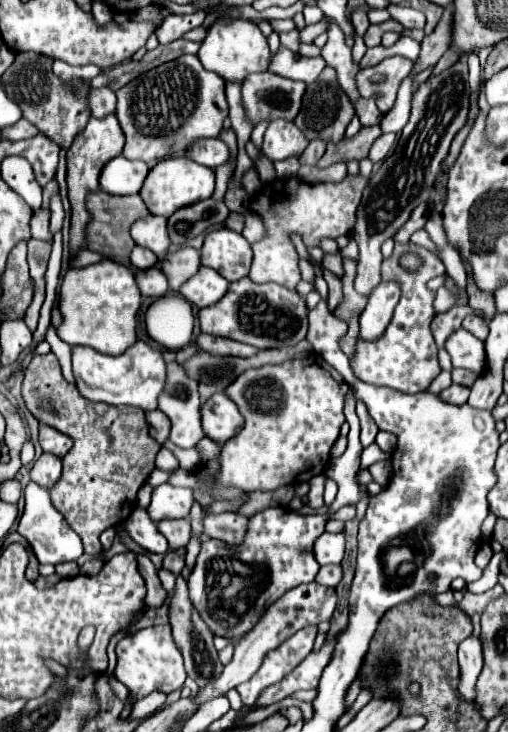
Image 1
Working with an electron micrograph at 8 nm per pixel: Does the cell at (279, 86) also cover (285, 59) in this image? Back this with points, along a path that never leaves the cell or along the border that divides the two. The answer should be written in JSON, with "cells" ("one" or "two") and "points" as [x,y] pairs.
{"cells":"two","points":[[269,70],[272,73],[276,73],[276,75],[281,75],[282,77],[287,77],[288,79],[293,79],[294,81],[301,81],[307,84]]}

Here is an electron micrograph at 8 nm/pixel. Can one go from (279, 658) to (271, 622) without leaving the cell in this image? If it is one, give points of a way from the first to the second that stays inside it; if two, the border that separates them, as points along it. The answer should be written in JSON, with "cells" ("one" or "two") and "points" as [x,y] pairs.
{"cells":"two","points":[[235,689],[258,672],[264,657],[270,651],[280,647],[285,640],[295,635],[301,628],[317,626]]}

